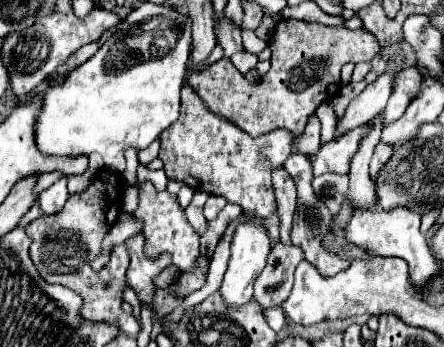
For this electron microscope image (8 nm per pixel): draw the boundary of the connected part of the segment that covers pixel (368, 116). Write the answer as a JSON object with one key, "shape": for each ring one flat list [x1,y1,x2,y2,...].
{"shape":[[397,56,393,64,389,64,389,70,385,74,381,74,375,82,367,84,367,88,349,102,343,118,337,122,337,136,343,136,353,128,371,122,381,112,381,108,385,108,389,100,389,92,393,88,393,74,401,70,401,64,403,58]]}

